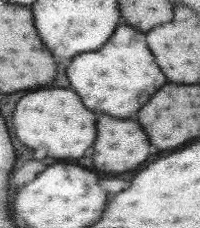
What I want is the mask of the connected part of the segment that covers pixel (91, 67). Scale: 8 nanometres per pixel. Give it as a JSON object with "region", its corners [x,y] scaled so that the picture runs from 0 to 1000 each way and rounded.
{"region":[[[595,114],[505,219],[375,246],[355,289],[335,289],[335,325],[365,395],[415,430],[415,456],[445,482],[525,491],[575,518],[685,518],[715,456],[835,368],[835,342],[735,211],[725,149],[655,114]]]}

